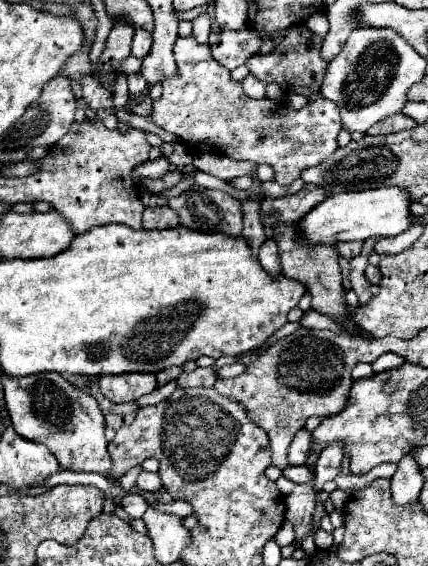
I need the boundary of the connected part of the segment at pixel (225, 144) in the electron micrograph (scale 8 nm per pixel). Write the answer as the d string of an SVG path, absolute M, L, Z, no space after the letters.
M193 36L177 38L173 46L175 62L177 62L177 74L171 78L165 78L163 84L163 96L153 102L153 110L149 114L151 122L165 128L167 132L175 134L183 142L187 142L189 148L197 148L197 152L209 150L209 152L225 152L229 158L239 160L251 160L257 164L269 164L275 170L275 182L281 186L289 186L293 180L301 176L305 168L311 168L323 160L327 160L337 150L337 134L343 128L339 118L339 108L335 102L327 98L317 98L303 106L301 110L291 110L281 102L273 102L269 98L253 100L243 94L241 82L231 80L231 72L223 68L213 56L209 44L199 44Z

